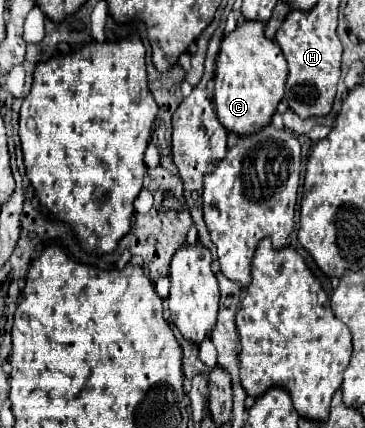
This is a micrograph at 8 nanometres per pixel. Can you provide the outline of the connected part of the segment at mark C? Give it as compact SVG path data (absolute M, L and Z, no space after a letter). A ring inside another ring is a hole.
M246 21L234 33L226 35L216 63L216 93L214 105L222 127L236 135L254 135L264 125L270 125L278 103L284 99L288 65L278 43L266 39L264 25Z

